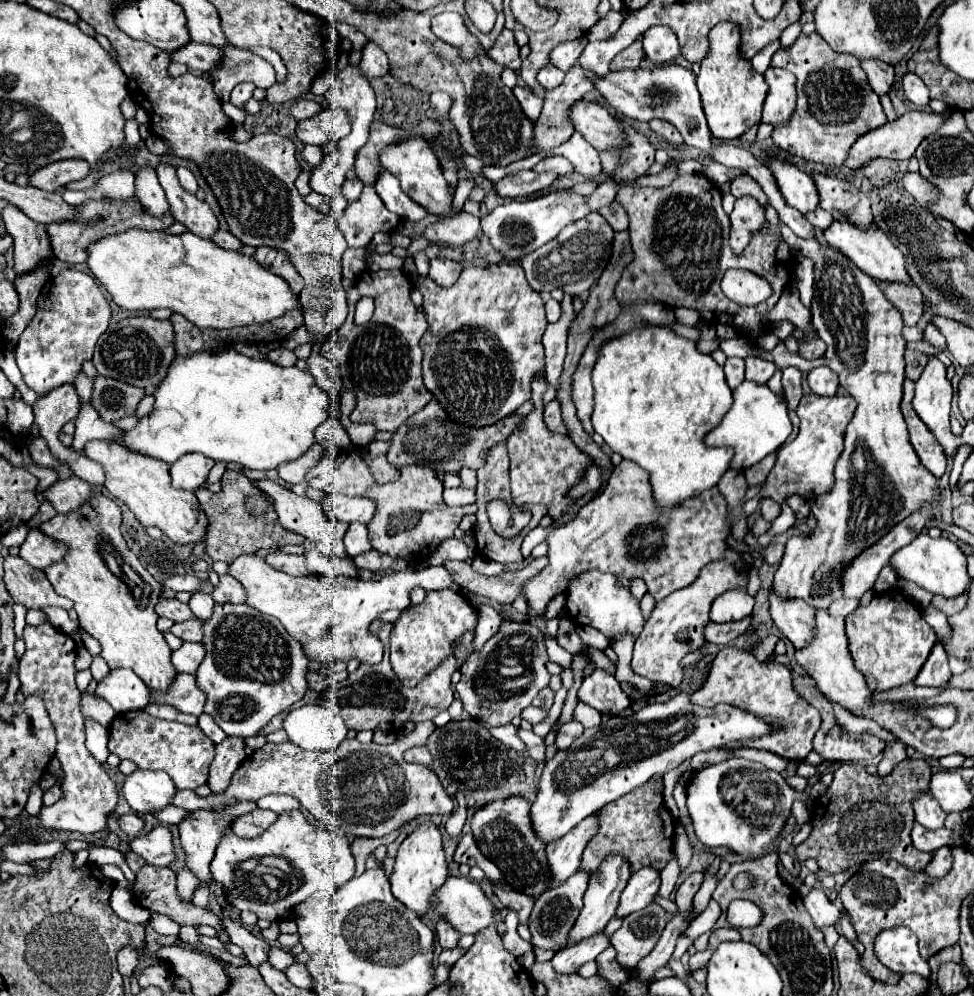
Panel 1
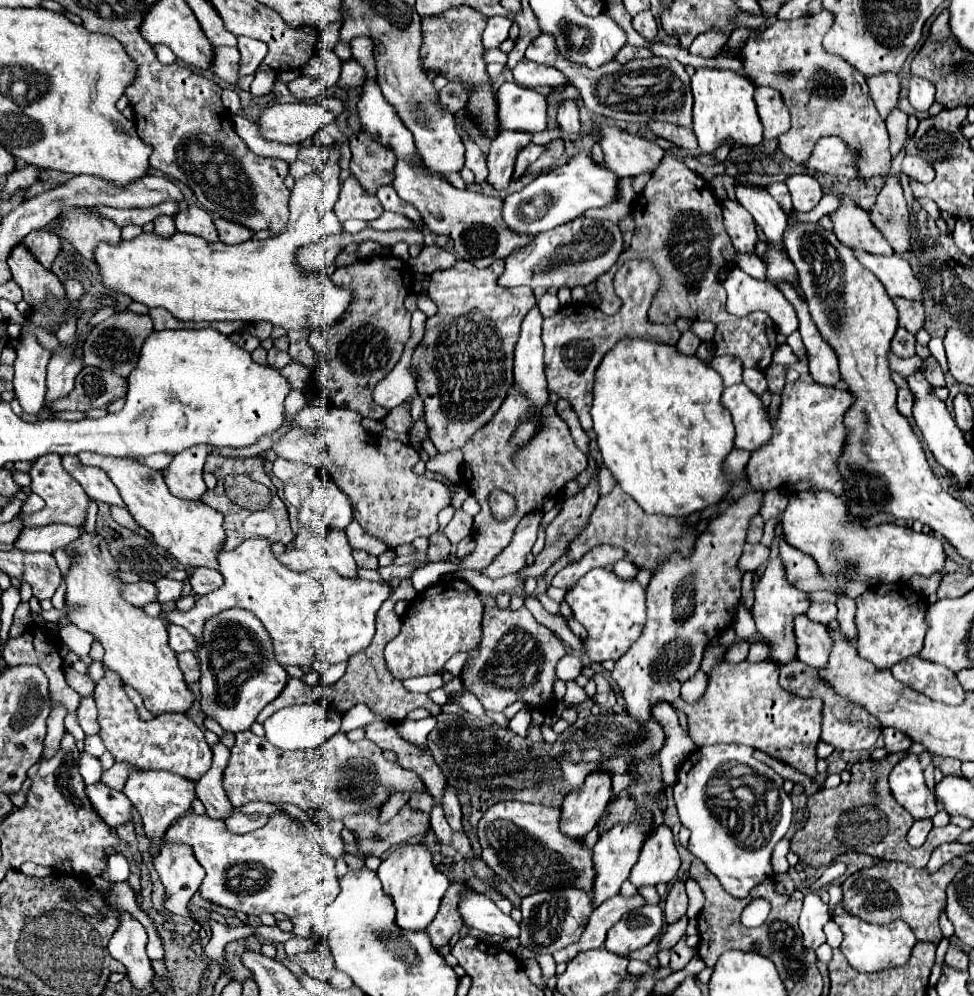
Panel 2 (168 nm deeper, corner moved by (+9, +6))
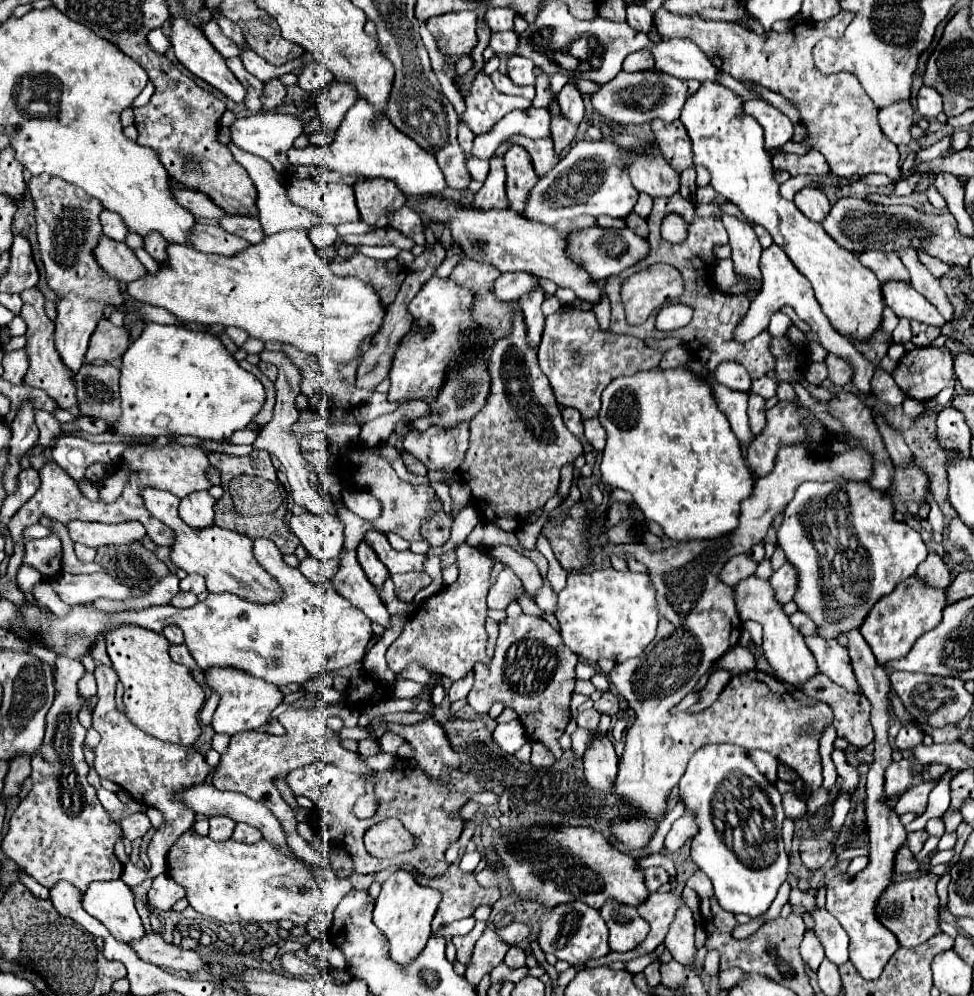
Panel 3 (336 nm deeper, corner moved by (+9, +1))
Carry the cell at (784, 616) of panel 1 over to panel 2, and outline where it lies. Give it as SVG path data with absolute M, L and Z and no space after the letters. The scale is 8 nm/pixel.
M795 617L795 637L797 637L797 655L809 667L823 669L829 659L833 639L825 625L815 625L807 617Z

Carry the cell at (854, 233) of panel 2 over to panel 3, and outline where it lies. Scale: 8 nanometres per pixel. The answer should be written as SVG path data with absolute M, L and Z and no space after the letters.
M863 250L863 254L857 254L859 262L875 272L879 282L889 280L903 280L909 282L909 272L901 264L899 256L895 252L881 252L881 250Z

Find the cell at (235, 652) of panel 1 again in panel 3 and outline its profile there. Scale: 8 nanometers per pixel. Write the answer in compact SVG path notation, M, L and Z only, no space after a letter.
M231 668L207 670L205 684L211 692L217 692L221 696L211 726L215 732L225 732L229 736L243 730L257 730L259 726L267 724L271 712L283 702L283 692L279 690L279 686L271 686L261 678L251 678L251 674L243 674L243 670Z

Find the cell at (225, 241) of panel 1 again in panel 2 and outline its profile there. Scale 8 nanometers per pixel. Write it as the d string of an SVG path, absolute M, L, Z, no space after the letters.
M217 217L215 219L215 227L219 231L219 239L227 245L237 245L237 243L243 243L247 239L253 237L253 231L239 225L239 223L233 223L233 221L227 221L227 219L221 219Z

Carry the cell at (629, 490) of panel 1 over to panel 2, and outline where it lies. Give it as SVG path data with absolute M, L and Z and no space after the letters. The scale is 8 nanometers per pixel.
M619 485L613 487L613 491L607 497L601 497L597 503L597 509L593 511L589 525L581 531L581 535L569 545L567 553L573 561L579 561L589 549L597 545L615 545L623 547L627 551L627 561L633 561L637 567L655 571L657 563L665 559L673 551L681 551L683 555L689 555L693 549L697 533L689 527L685 527L683 519L673 519L673 517L663 517L663 515L647 515L643 509L619 489Z

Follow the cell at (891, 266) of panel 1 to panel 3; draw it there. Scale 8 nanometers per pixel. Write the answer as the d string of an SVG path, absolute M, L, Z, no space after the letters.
M887 282L887 286L883 288L883 298L885 304L901 318L911 318L911 320L919 320L931 326L941 326L945 324L945 318L935 310L935 306L931 306L931 302L927 302L927 298L923 298L911 284L907 282Z

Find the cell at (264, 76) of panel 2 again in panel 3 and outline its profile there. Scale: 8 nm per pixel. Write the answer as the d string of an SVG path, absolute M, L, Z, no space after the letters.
M279 78L267 80L265 88L263 88L263 98L261 98L263 110L277 108L283 102L283 96L285 96L285 86L281 84L281 80Z

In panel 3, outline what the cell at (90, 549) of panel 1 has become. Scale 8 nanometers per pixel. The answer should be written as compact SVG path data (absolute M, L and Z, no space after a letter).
M119 626L105 634L105 642L113 668L125 686L123 702L129 720L139 730L159 740L191 746L201 734L197 716L205 704L205 692L185 666L171 662L171 656L167 654L167 638L139 626Z

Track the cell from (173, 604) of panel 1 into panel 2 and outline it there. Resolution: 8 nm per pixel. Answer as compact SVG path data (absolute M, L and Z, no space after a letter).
M137 581L137 583L121 585L121 597L125 601L129 601L131 605L143 607L145 603L155 601L155 585L149 581Z

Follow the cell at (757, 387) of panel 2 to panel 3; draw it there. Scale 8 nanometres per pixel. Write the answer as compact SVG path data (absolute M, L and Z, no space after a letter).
M753 392L749 396L749 424L755 436L759 434L759 430L763 430L765 424L765 398Z

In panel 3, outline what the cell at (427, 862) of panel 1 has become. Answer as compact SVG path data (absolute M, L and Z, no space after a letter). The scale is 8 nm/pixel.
M397 870L393 876L389 876L381 884L381 894L375 902L373 922L375 926L389 938L391 950L389 956L397 964L409 964L419 952L425 948L429 936L431 936L431 920L435 916L435 910L441 902L439 890L431 886L421 886L415 876L407 870Z

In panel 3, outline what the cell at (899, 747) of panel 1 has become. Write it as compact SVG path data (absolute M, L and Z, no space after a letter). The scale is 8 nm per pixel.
M905 724L905 726L899 730L897 738L895 738L895 746L897 746L901 752L909 752L909 750L913 750L915 746L919 746L921 742L923 742L923 732L921 732L917 726L913 726L913 724Z

